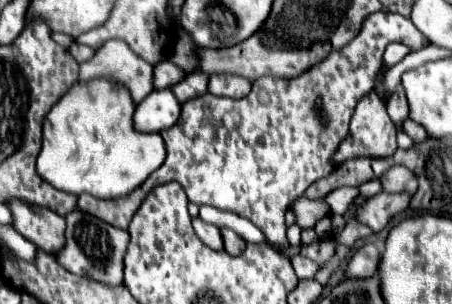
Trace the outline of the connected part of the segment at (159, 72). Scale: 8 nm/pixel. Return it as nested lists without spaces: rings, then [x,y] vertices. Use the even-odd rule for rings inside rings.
[[[160,61],[158,65],[154,65],[154,89],[170,87],[178,83],[182,77],[184,73],[172,61]]]

